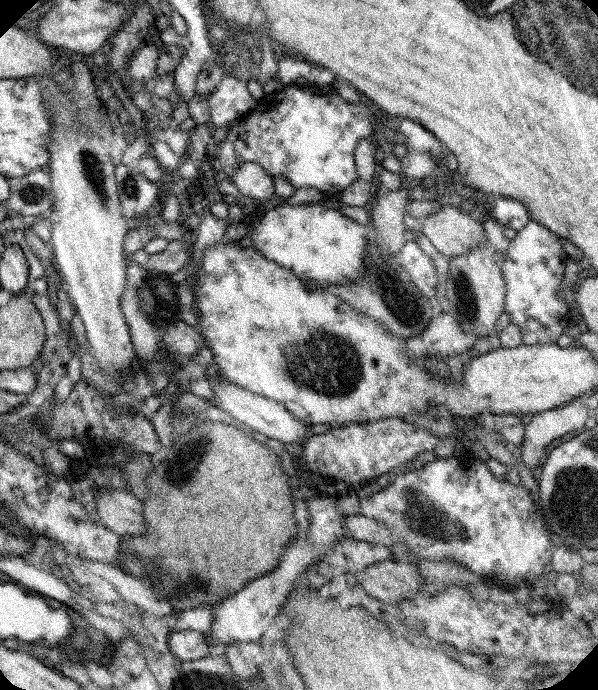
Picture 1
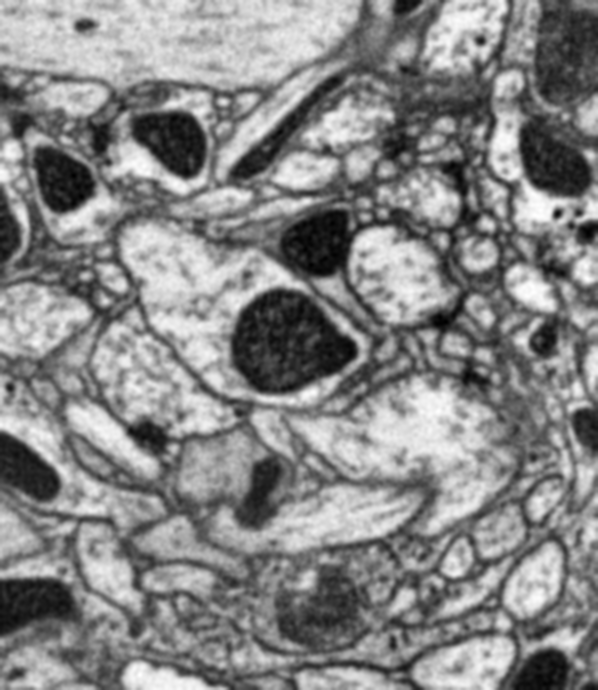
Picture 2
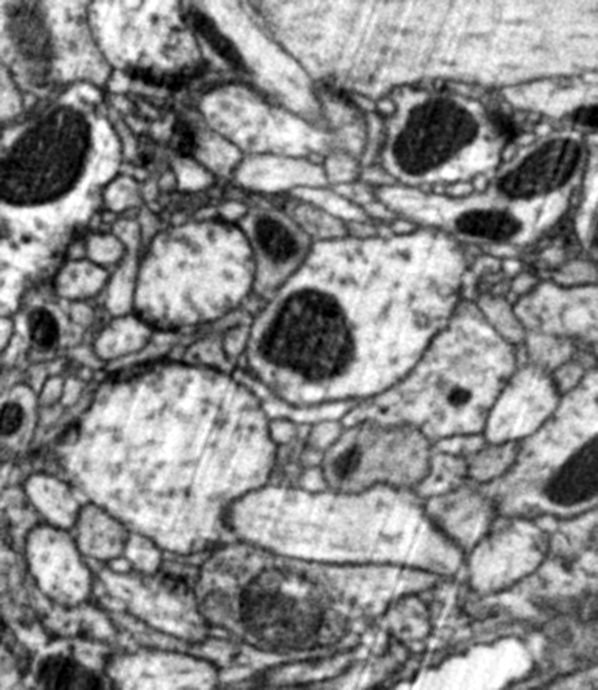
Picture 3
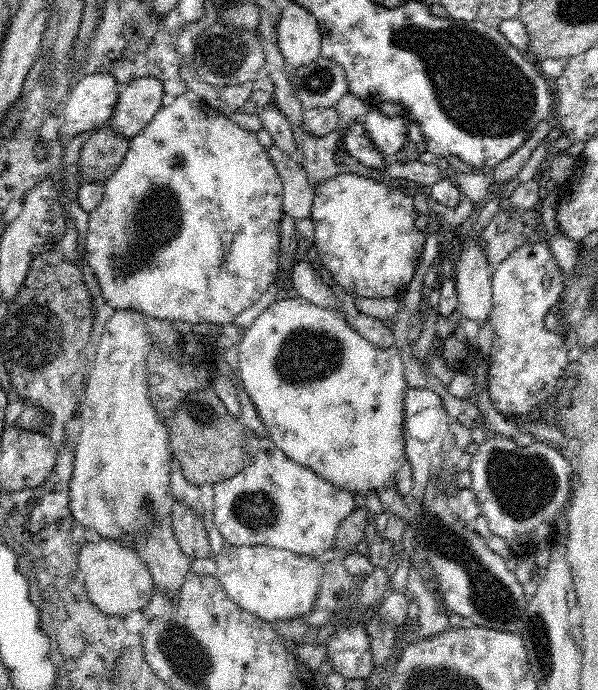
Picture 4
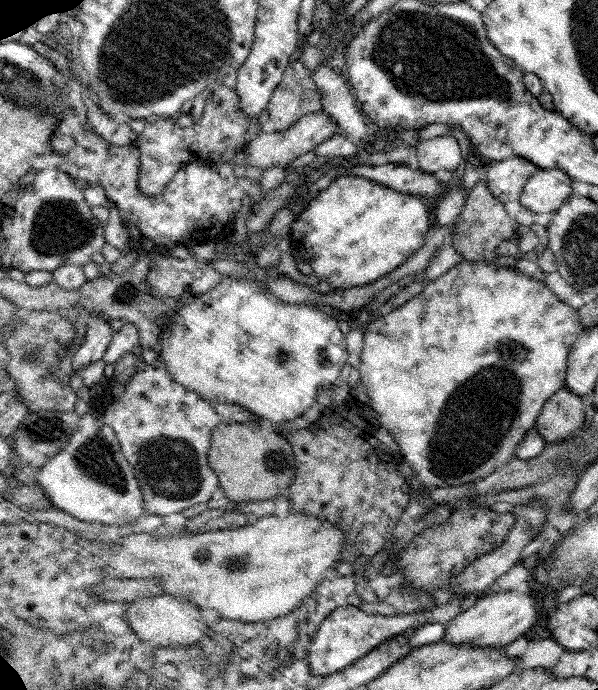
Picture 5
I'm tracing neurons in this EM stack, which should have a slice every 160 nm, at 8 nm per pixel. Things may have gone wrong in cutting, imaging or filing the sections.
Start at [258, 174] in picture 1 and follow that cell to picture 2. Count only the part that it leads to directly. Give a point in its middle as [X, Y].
[478, 254]

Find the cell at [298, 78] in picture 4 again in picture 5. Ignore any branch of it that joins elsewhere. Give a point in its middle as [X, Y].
[506, 180]

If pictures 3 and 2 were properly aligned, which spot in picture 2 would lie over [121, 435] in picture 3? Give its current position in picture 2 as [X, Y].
[476, 435]

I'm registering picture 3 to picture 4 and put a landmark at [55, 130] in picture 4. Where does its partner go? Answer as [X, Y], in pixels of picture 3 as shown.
[75, 581]

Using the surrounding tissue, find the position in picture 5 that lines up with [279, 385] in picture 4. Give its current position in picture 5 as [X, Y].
[274, 382]

